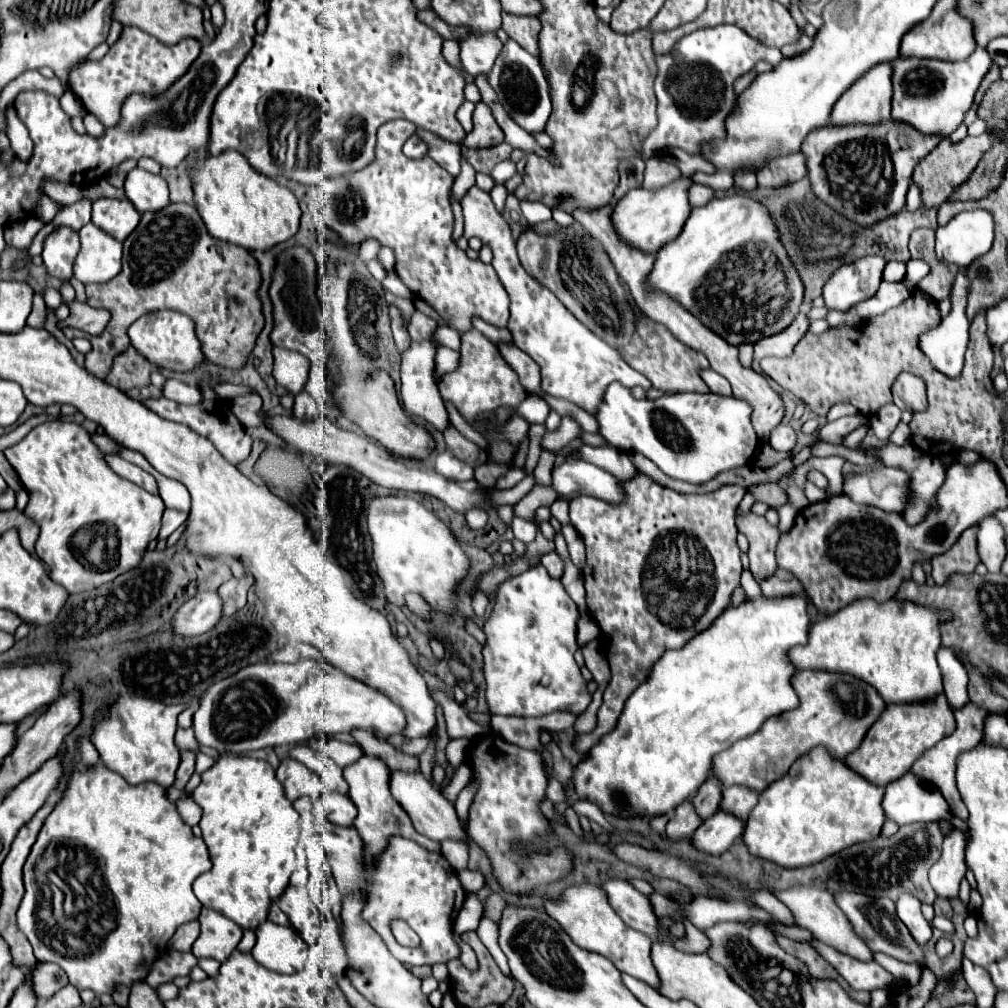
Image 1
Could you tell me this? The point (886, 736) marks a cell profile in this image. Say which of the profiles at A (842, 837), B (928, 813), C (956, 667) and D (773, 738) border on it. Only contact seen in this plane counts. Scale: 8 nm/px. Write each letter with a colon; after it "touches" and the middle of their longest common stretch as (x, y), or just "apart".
A: touches (862, 775)
B: touches (896, 778)
C: touches (947, 700)
D: touches (868, 730)

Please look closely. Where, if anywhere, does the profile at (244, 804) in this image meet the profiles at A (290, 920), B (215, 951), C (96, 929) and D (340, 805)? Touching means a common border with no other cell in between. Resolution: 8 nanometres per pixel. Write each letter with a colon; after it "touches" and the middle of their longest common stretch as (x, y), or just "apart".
A: touches (274, 902)
B: touches (224, 915)
C: touches (202, 872)
D: apart

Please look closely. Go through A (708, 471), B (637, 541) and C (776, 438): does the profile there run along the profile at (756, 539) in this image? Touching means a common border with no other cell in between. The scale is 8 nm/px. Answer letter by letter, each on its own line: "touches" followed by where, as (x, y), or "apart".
A: apart
B: touches (734, 521)
C: apart

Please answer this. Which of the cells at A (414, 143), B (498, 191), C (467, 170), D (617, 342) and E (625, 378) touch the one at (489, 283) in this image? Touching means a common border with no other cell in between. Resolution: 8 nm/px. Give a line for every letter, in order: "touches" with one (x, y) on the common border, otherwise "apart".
A: touches (408, 156)
B: apart
C: touches (451, 186)
D: apart
E: touches (505, 290)

